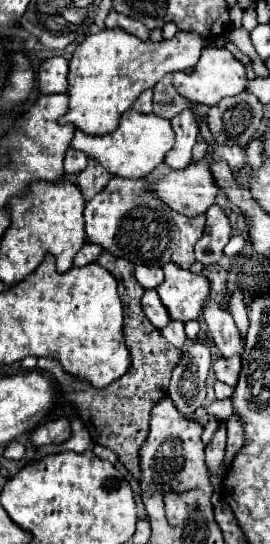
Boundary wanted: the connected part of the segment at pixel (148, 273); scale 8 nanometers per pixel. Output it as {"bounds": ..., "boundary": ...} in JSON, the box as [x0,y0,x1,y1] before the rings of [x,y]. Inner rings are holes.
{"bounds":[136,265,164,289],"boundary":[[[138,265],[136,267],[136,279],[138,283],[144,287],[144,289],[156,289],[164,275],[162,275],[162,269],[160,267],[152,267],[152,265]]]}

